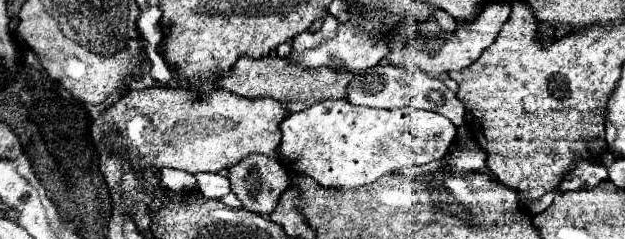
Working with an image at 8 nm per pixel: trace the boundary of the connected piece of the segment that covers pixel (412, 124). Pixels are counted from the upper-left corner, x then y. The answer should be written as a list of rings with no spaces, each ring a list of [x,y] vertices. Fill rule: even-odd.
[[[324,100],[308,110],[290,114],[282,126],[282,164],[292,172],[304,172],[306,176],[318,180],[322,186],[332,188],[358,188],[372,184],[384,174],[398,172],[408,164],[428,164],[432,160],[442,160],[448,152],[448,120],[430,110],[402,108],[402,110],[372,110],[366,106],[354,106],[348,100]]]

